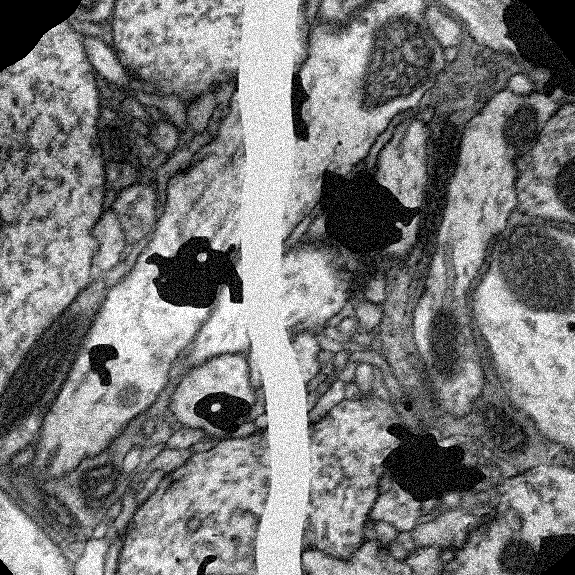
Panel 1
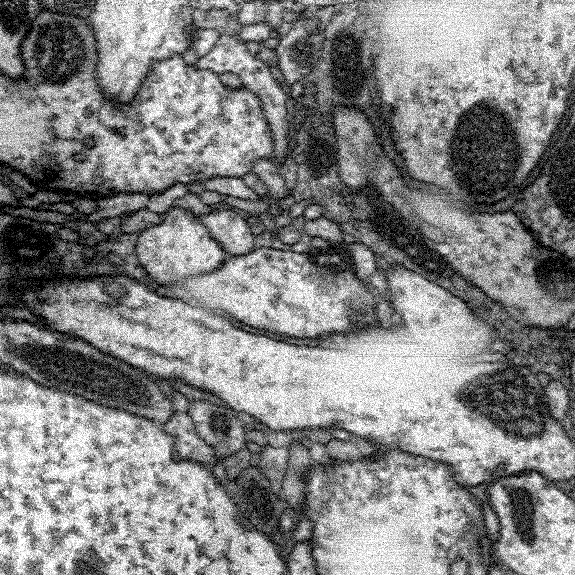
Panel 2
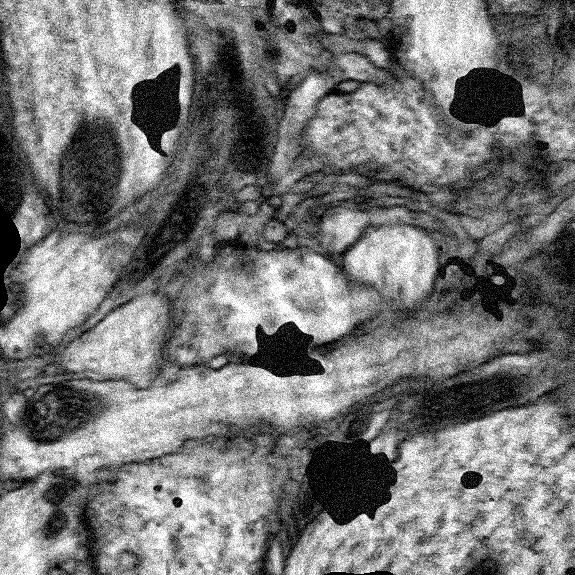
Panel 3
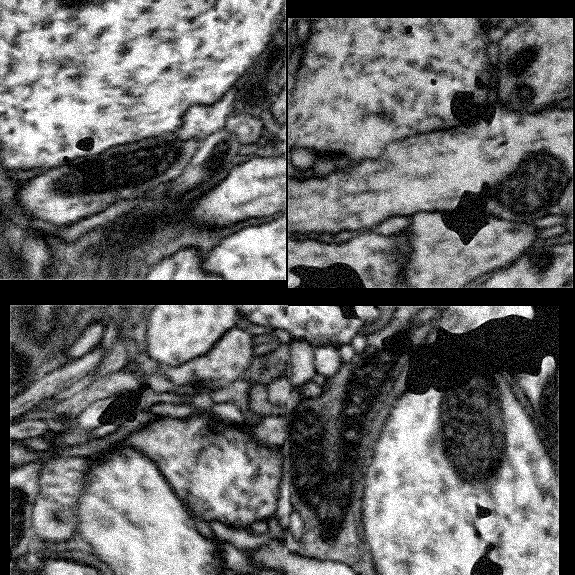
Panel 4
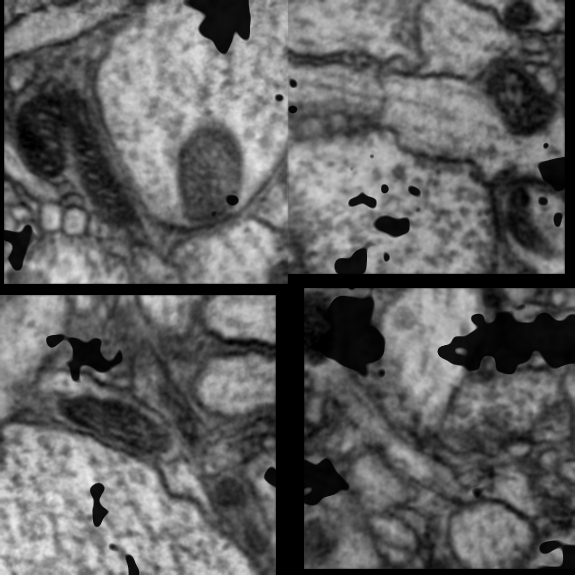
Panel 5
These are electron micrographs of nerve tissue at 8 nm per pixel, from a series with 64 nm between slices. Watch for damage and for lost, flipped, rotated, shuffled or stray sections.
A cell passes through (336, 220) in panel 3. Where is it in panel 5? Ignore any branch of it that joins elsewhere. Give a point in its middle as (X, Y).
(505, 482)

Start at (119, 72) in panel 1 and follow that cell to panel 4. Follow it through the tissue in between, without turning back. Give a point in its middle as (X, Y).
(303, 27)

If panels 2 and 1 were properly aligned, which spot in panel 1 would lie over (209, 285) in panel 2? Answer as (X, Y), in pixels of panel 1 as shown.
(215, 338)

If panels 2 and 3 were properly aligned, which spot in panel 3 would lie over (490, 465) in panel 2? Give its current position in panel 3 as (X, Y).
(91, 464)

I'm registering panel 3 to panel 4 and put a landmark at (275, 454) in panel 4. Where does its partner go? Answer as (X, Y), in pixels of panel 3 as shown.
(315, 141)

